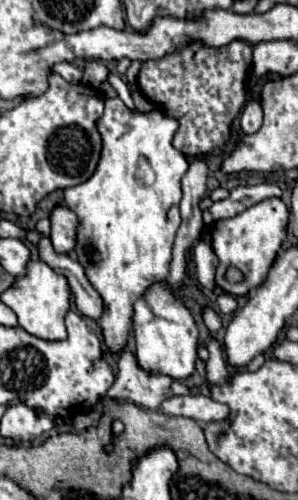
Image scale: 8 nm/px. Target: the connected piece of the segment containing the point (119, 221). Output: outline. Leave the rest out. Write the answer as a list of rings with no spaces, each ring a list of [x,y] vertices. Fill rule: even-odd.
[[[106,98],[106,108],[98,120],[98,130],[102,134],[102,156],[96,172],[90,180],[66,188],[66,206],[74,210],[80,218],[76,258],[86,270],[88,282],[102,296],[104,314],[98,320],[98,326],[104,334],[104,344],[108,352],[122,352],[130,342],[132,332],[132,306],[154,282],[166,282],[170,272],[172,244],[176,230],[180,226],[180,180],[188,170],[188,160],[172,146],[174,132],[178,122],[168,118],[164,112],[132,112],[124,106],[120,98]]]

